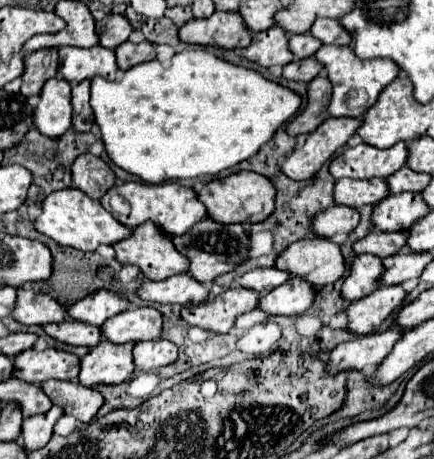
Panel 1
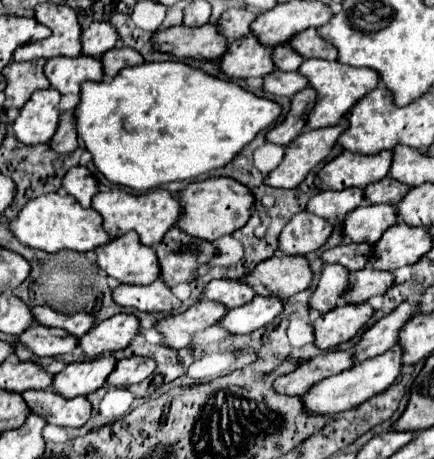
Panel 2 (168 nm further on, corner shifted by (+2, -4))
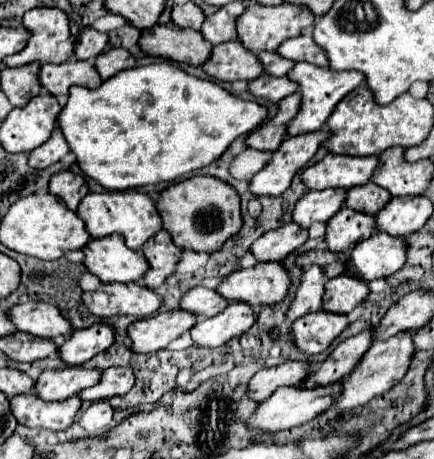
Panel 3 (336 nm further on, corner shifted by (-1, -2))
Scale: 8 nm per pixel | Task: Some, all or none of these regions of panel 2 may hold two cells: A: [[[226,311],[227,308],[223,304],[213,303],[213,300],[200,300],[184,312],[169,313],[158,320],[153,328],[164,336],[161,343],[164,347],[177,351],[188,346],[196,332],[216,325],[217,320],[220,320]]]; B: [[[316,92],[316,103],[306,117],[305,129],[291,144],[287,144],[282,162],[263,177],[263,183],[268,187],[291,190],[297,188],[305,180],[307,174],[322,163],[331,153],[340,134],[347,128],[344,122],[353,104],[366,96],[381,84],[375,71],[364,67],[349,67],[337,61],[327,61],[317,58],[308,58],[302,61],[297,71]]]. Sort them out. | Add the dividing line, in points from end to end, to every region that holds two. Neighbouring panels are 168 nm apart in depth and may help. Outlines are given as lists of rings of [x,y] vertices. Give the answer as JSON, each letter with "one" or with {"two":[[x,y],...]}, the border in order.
{"A":"one","B":{"two":[[343,122],[340,121],[334,125],[314,129],[306,128]]}}

